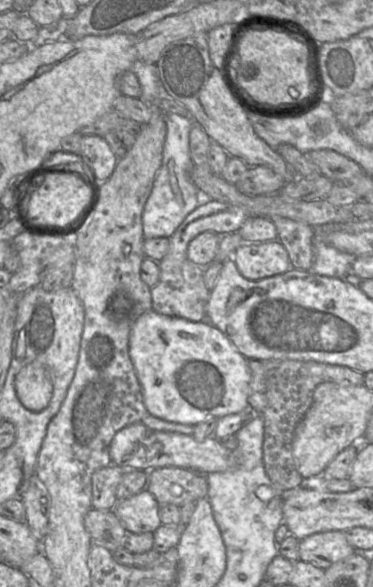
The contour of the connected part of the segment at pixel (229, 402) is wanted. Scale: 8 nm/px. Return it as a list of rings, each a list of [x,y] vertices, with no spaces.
[[[150,309],[131,328],[129,355],[142,387],[145,407],[157,418],[196,425],[208,418],[249,410],[248,359],[212,323],[166,316]]]

